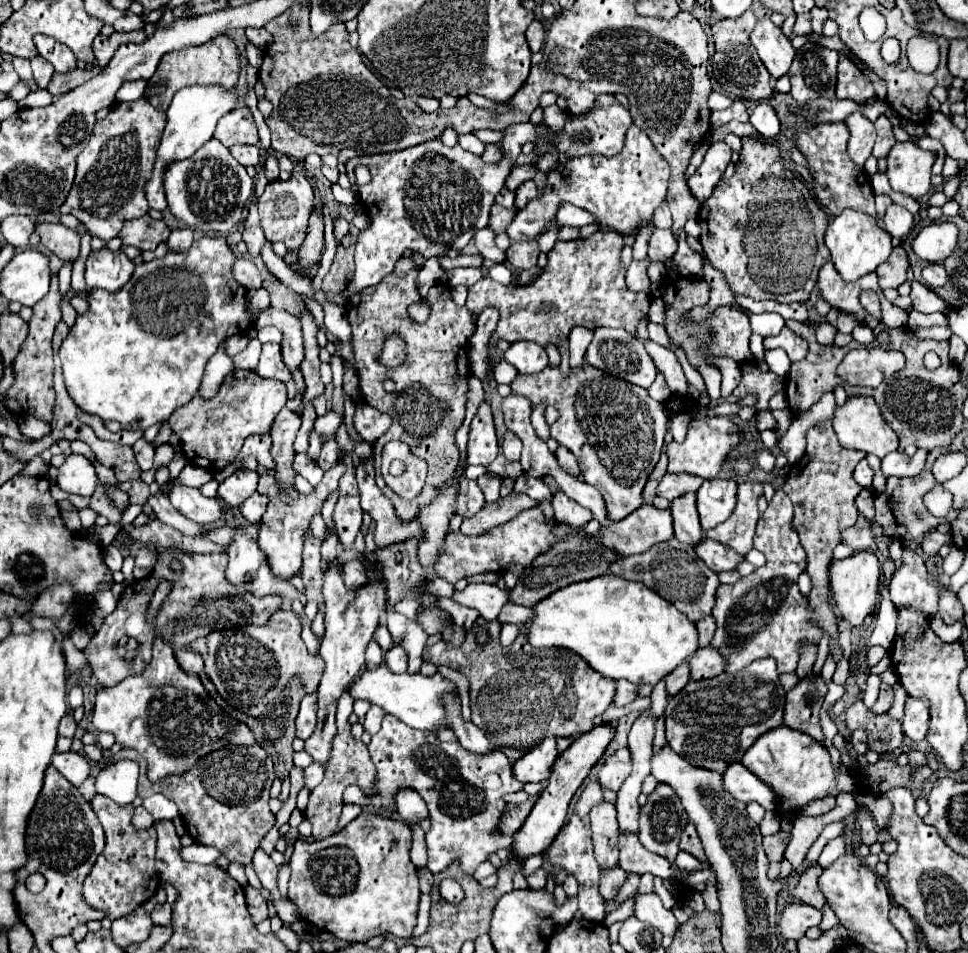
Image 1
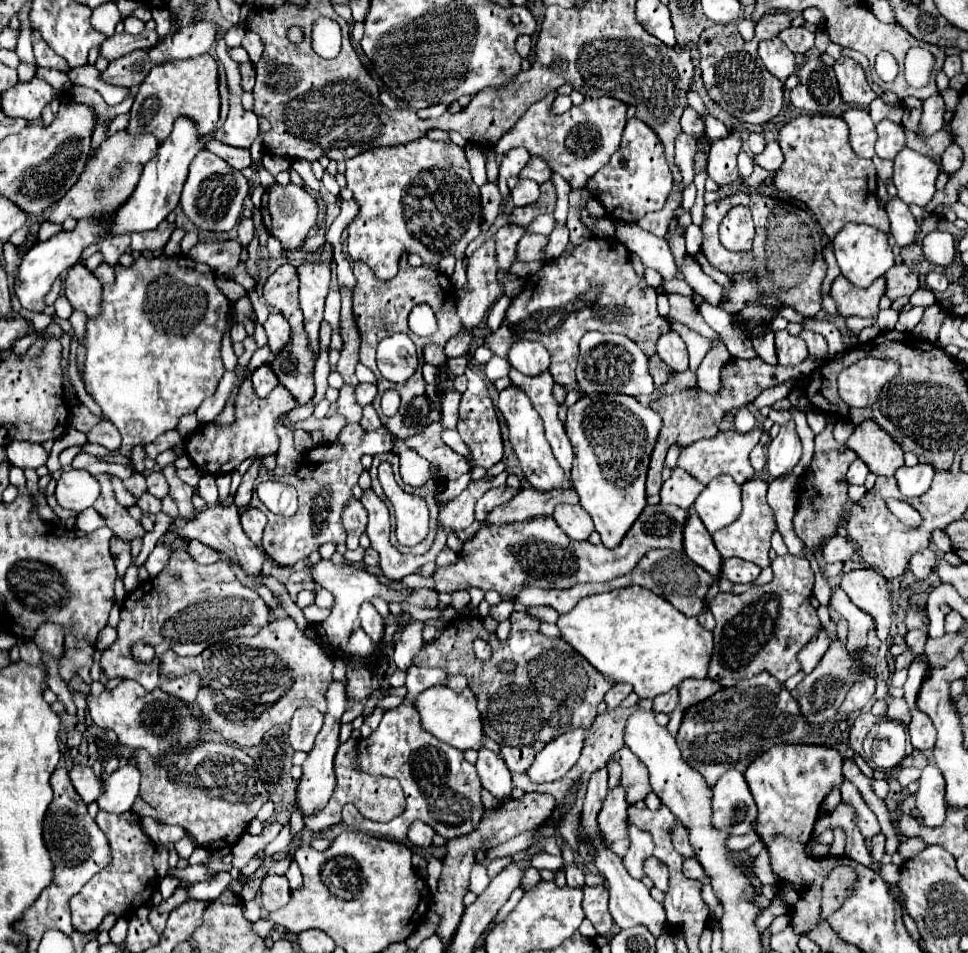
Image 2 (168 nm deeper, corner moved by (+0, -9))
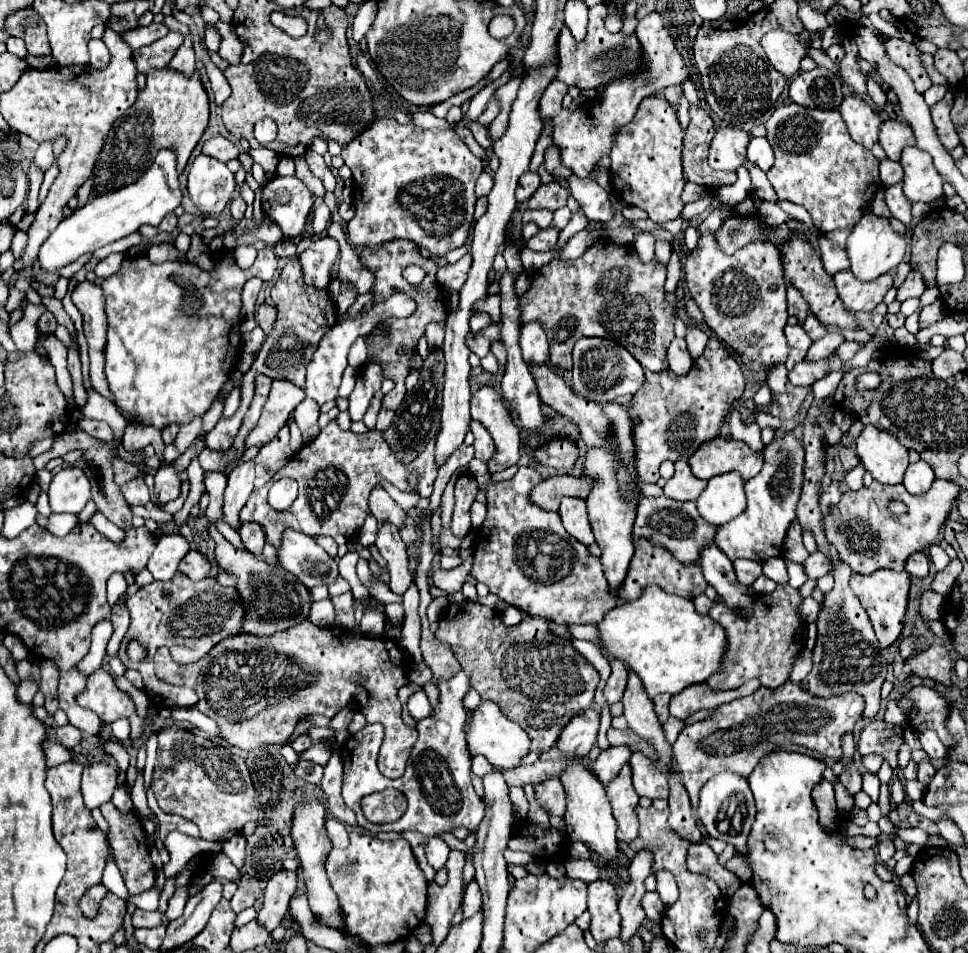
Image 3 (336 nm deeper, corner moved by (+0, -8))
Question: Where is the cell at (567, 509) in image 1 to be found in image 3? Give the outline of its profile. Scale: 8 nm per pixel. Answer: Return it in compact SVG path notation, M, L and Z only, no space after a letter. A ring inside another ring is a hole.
M564 497L560 503L560 517L562 523L566 527L566 531L576 537L582 545L592 545L594 543L594 535L590 529L590 521L588 521L588 513L586 513L586 501L584 499L572 499L572 497Z

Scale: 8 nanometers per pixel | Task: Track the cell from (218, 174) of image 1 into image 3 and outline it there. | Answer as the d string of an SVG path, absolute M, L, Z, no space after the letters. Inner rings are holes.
M198 155L188 173L188 193L204 215L220 215L236 189L234 173L214 157Z

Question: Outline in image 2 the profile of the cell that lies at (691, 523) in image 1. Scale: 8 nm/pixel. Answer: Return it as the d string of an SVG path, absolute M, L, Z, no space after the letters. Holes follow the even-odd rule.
M690 508L688 510L688 518L684 524L684 552L690 560L694 560L698 566L702 566L704 570L708 570L712 576L718 576L720 570L720 554L714 548L714 542L710 538L710 534L704 530L702 520L698 518L698 514Z

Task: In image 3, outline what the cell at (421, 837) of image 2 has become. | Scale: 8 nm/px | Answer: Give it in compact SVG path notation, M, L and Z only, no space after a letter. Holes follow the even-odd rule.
M432 837L426 845L426 857L428 857L428 863L434 871L446 867L448 853L450 853L450 847L440 837Z

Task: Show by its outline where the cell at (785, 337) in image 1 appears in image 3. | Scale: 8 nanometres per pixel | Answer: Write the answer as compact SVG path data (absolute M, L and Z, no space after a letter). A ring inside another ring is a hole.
M786 325L786 339L788 339L788 345L792 347L790 349L790 355L788 355L788 361L786 361L786 369L792 371L792 367L798 363L798 361L804 361L806 359L806 353L812 345L812 339L806 335L806 331L800 327L800 325Z

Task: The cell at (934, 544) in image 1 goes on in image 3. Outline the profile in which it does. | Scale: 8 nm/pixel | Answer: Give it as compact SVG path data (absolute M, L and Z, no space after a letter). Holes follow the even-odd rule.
M918 551L918 553L914 553L914 555L908 557L908 561L906 561L906 571L908 571L912 577L920 577L920 579L922 579L922 577L928 575L928 565L930 565L928 555L922 553L922 551Z

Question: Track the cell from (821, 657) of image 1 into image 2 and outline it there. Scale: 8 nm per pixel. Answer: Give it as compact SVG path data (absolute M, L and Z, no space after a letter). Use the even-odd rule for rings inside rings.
M802 452L800 462L784 478L776 478L768 486L768 504L774 510L776 524L788 546L788 552L794 552L796 556L802 556L802 558L806 558L806 554L804 554L806 546L802 546L800 538L794 534L792 516L796 510L798 482L800 482L800 476L804 474L804 470L810 466L810 460L812 460L812 454Z

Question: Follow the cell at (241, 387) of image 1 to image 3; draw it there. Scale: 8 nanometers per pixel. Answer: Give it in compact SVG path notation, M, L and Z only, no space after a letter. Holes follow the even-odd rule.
M274 381L268 401L262 409L262 417L246 439L246 447L258 447L270 443L278 435L278 431L288 423L292 411L302 399L304 389L296 387L290 381Z

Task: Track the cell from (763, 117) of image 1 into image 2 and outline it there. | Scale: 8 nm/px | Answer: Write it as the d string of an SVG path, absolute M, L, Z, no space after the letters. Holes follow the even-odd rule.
M750 134L750 138L748 138L748 148L750 148L750 152L752 154L760 154L764 148L766 148L766 140L764 140L764 136L762 134Z

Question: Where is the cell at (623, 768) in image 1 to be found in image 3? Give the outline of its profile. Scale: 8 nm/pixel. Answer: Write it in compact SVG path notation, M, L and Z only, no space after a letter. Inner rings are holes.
M634 751L630 757L634 789L638 795L646 795L650 799L666 799L668 797L668 779L662 771L654 769L654 761L644 753Z

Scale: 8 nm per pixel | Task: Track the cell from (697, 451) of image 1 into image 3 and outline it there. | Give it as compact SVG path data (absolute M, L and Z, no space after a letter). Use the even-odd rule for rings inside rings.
M716 437L700 445L690 457L690 467L698 479L706 481L728 471L738 471L748 481L762 469L762 455L752 451L744 441Z

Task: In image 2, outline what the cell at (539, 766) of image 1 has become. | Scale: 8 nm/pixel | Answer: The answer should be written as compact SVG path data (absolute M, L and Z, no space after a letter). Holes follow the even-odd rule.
M572 730L550 740L536 754L534 764L526 772L528 778L538 784L562 778L576 764L582 746L584 746L584 730Z

